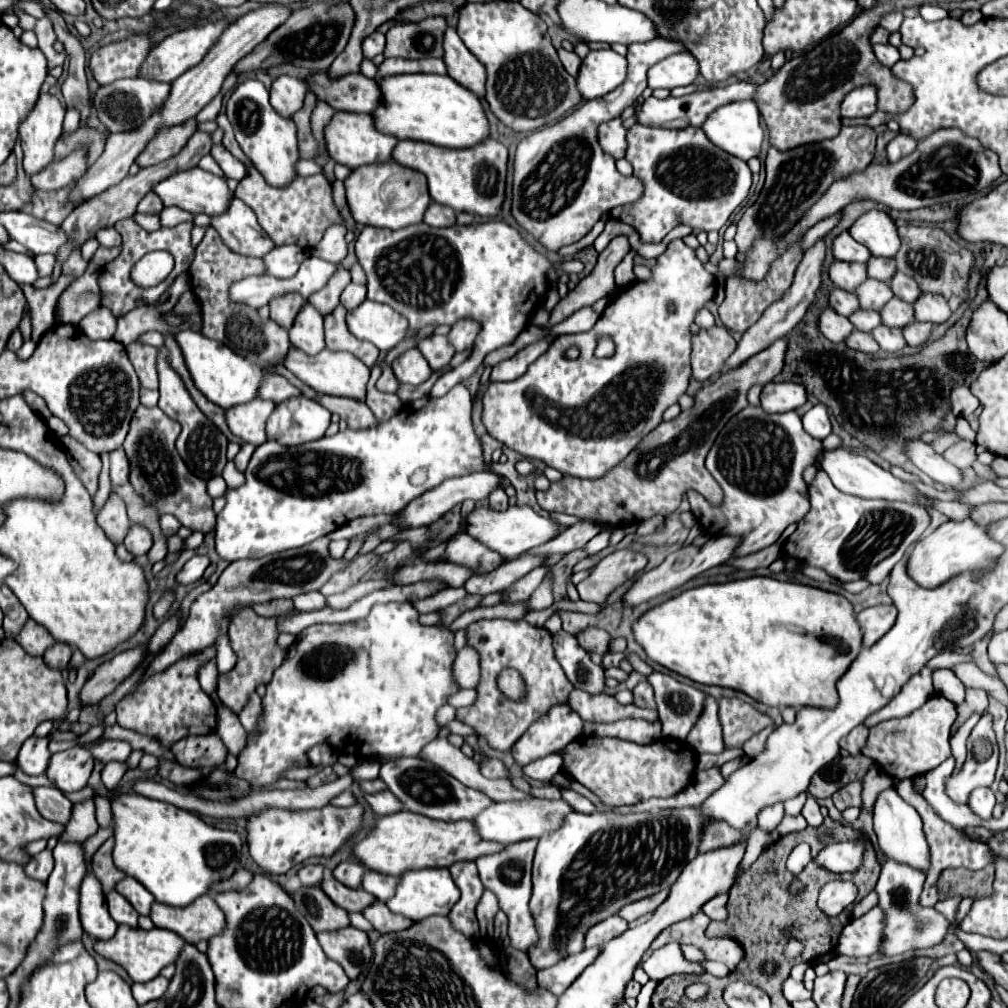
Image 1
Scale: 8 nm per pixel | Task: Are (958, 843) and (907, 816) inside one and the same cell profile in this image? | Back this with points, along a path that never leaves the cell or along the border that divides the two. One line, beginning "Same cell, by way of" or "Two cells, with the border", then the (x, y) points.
Two cells, with the border (895, 784), (901, 797), (909, 805), (912, 805), (921, 816), (923, 831), (930, 848), (929, 866), (925, 873)

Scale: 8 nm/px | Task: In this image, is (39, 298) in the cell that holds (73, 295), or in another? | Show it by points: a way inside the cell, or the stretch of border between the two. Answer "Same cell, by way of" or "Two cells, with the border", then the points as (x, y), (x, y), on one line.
Two cells, with the border (56, 324), (55, 310), (58, 298), (60, 297), (60, 294), (71, 283), (73, 283), (74, 278)

